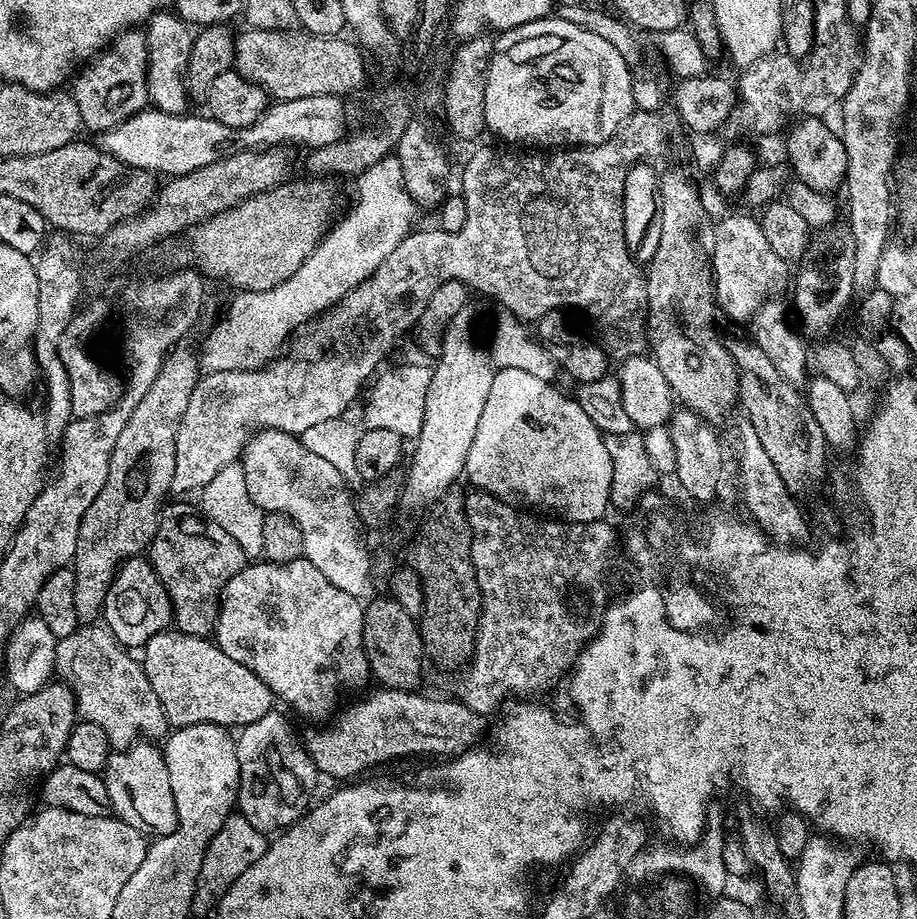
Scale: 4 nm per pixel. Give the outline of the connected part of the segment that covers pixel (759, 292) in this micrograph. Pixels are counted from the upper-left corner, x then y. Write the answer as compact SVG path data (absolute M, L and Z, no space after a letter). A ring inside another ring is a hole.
M754 215L752 216L728 216L716 228L716 257L713 255L710 260L712 266L712 283L716 293L716 303L719 311L724 312L732 320L751 321L756 315L756 311L765 304L765 302L777 294L784 287L787 289L790 284L790 272L788 276L789 265L786 260L779 257L774 252L773 247L766 240L763 233L761 221Z

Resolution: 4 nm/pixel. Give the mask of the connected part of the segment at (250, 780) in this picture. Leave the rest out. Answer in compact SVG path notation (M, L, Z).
M279 710L268 712L258 718L258 722L243 725L239 732L236 741L240 767L238 812L262 833L286 830L309 811L313 803L318 779L314 762L301 737L296 737L291 722Z

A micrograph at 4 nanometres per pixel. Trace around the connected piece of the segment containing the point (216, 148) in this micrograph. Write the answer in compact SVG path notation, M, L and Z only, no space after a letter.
M149 106L131 116L129 120L103 129L99 133L98 146L132 168L141 168L161 177L164 175L164 178L185 176L202 166L218 162L226 154L226 129L222 122L213 120L208 114L192 115L175 116L166 114L155 106Z

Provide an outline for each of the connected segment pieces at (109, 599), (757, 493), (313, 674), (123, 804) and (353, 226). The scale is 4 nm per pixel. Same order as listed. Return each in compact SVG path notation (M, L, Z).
M132 556L116 573L106 594L102 620L113 636L129 650L144 646L152 635L167 629L173 623L172 599L168 597L164 584L157 578L156 571L147 559Z
M740 422L732 430L732 448L730 444L730 452L736 455L736 464L740 467L740 480L744 483L744 504L752 511L751 519L760 525L764 535L770 540L783 544L785 546L796 546L808 536L808 520L804 517L804 512L800 509L797 497L786 486L786 482L782 482L782 474L778 474L778 470L774 467L774 462L770 462L770 454L766 454L766 449L762 446L762 442L758 442L758 434L754 434L754 426L750 426L747 422Z
M301 558L285 564L252 562L234 574L220 593L214 642L234 662L242 662L246 670L254 670L277 701L292 704L298 715L316 720L312 722L324 722L337 711L340 692L360 688L370 680L364 649L364 609L361 597L346 594L346 590L334 586L309 560Z
M146 740L133 743L128 749L113 751L102 773L111 811L117 819L152 838L168 835L178 826L176 802L170 785L163 751Z
M395 155L379 160L366 171L361 172L355 181L355 203L348 212L330 226L314 252L304 264L278 286L264 291L237 291L224 320L220 321L208 334L202 348L198 350L197 360L203 375L222 373L224 370L258 369L279 357L285 344L306 321L315 319L326 309L332 308L361 282L368 280L391 253L411 232L418 205L409 196L402 178L402 168Z

